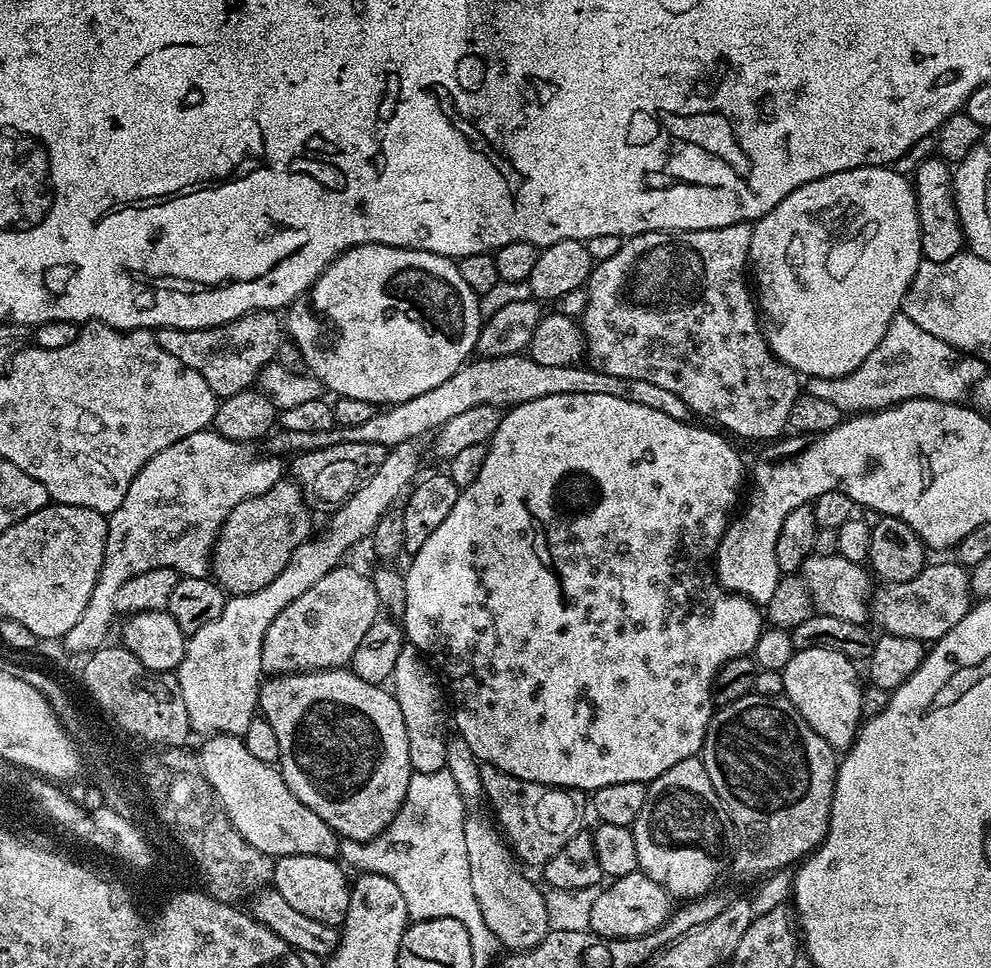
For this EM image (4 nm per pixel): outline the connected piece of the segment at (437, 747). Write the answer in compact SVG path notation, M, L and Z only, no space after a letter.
M410 643L400 650L400 655L394 666L390 684L395 700L398 702L399 709L402 710L403 721L406 722L407 741L410 742L410 762L412 769L418 773L436 773L443 771L446 766L446 754L448 750L448 734L446 734L446 716L444 714L444 700L446 704L446 692L440 686L439 675L416 647Z

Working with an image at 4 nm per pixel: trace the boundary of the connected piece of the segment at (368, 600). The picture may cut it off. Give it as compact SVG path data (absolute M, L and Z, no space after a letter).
M347 566L330 570L270 622L262 642L264 672L320 672L323 668L345 667L381 612L378 594L365 573L363 576L358 569Z

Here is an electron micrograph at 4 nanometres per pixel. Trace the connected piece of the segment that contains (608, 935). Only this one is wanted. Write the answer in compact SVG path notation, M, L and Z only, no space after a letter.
M634 871L618 875L611 886L605 887L591 907L589 929L605 940L633 939L650 934L667 922L670 915L668 892L645 872Z

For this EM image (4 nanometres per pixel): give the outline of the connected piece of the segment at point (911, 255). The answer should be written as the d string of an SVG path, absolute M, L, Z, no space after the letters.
M866 166L865 168L855 168L854 170L842 170L838 174L830 174L826 178L818 178L782 198L774 210L767 212L763 218L752 224L752 237L750 238L750 250L748 258L750 261L750 272L756 275L754 280L754 292L758 297L758 308L766 321L766 335L770 350L782 362L786 362L801 377L811 378L842 378L866 358L882 342L882 334L886 334L886 326L901 311L904 296L908 293L908 288L912 284L914 274L918 270L921 262L920 254L920 223L918 222L918 210L916 209L916 193L911 179L908 180L897 169L892 166L879 168L878 166Z

